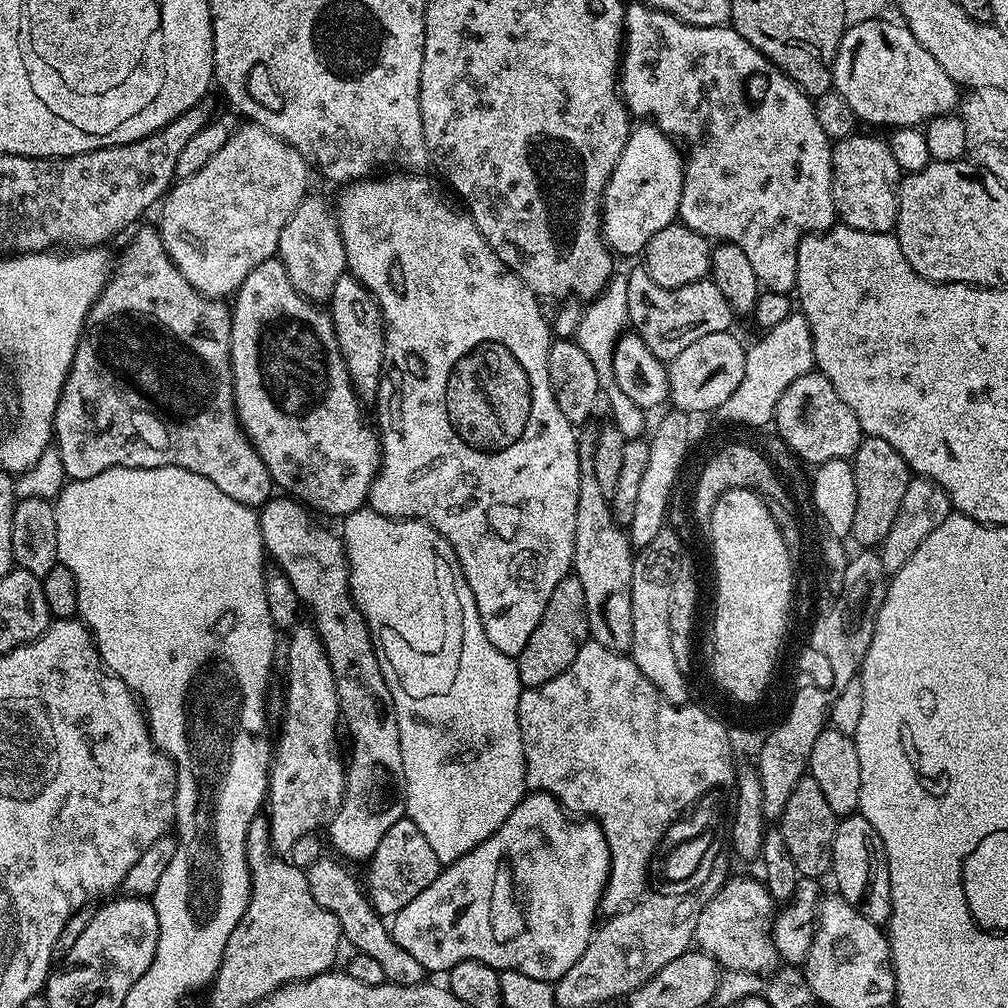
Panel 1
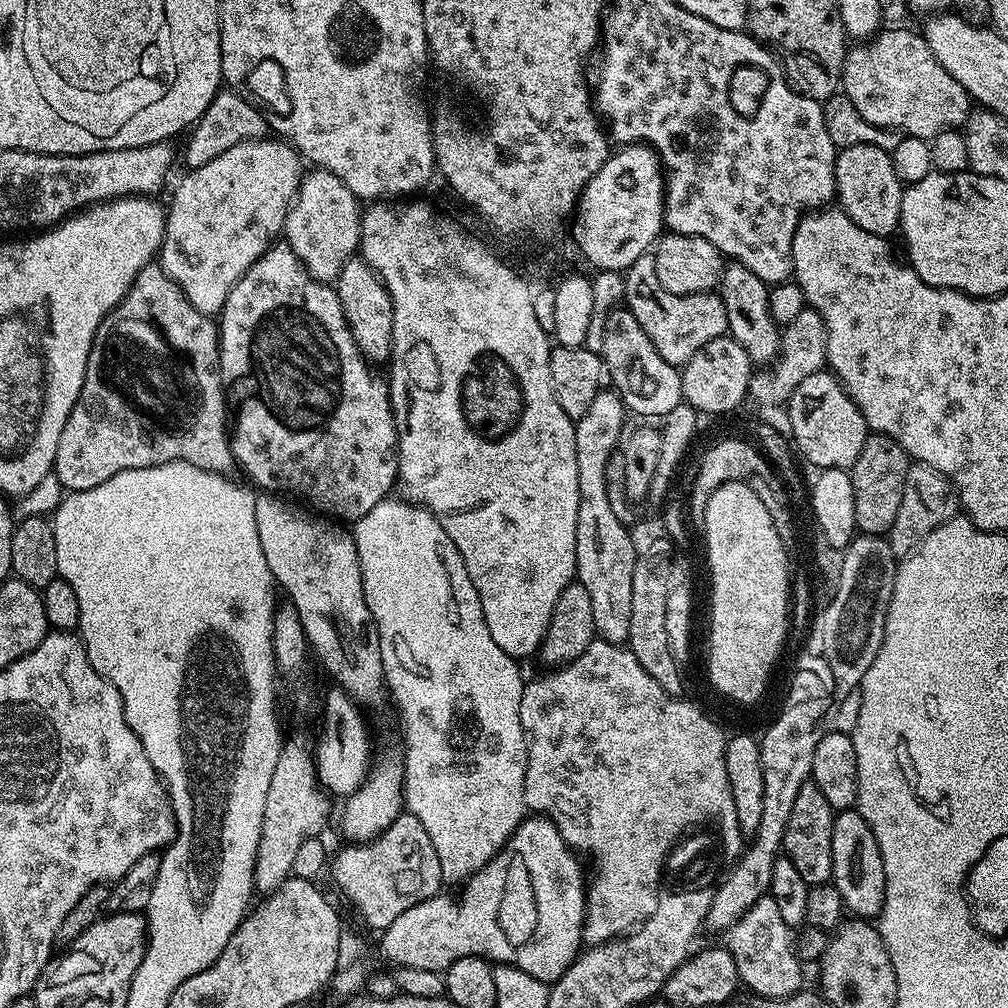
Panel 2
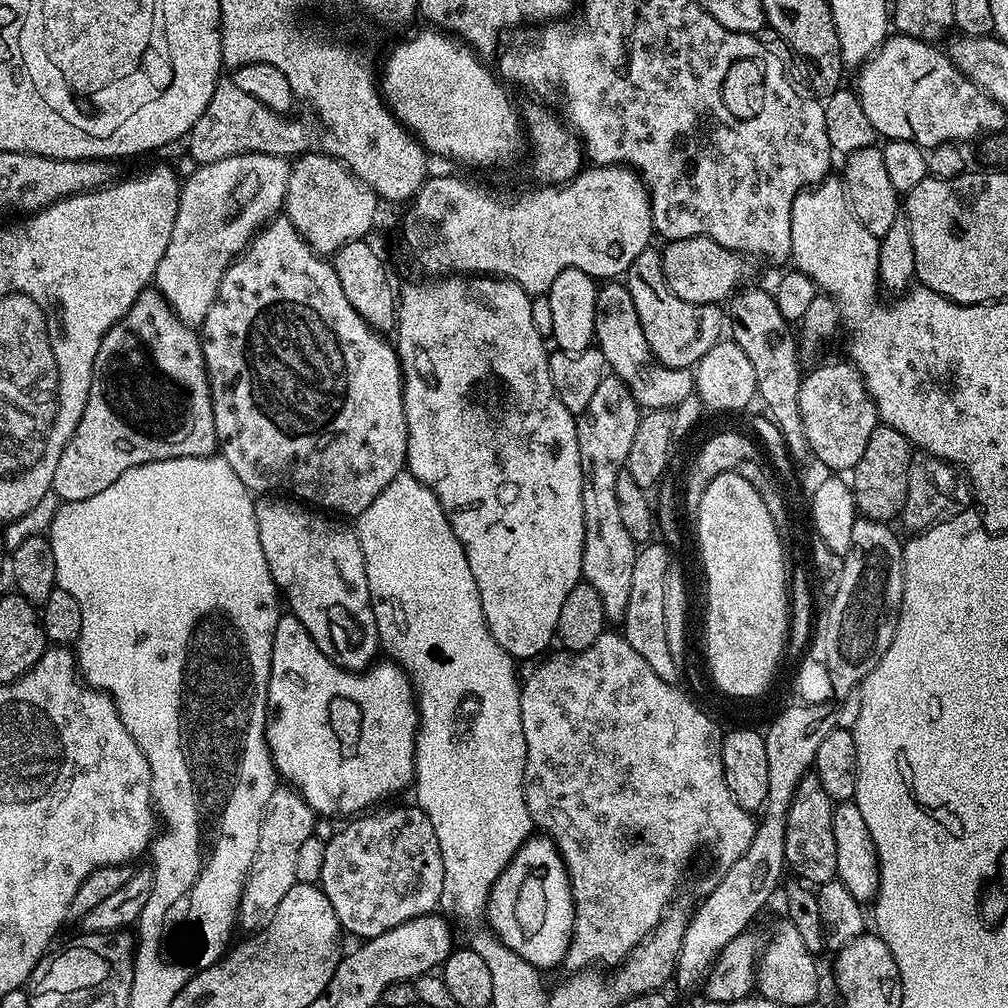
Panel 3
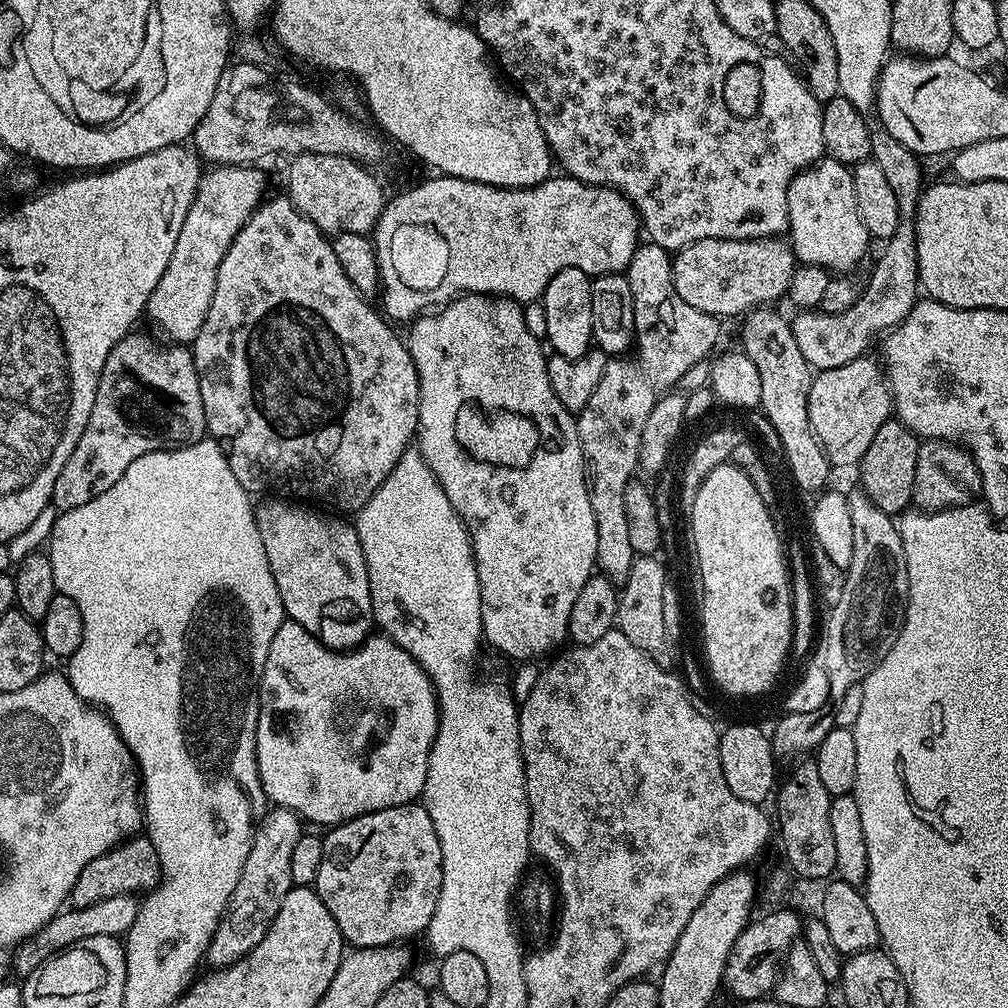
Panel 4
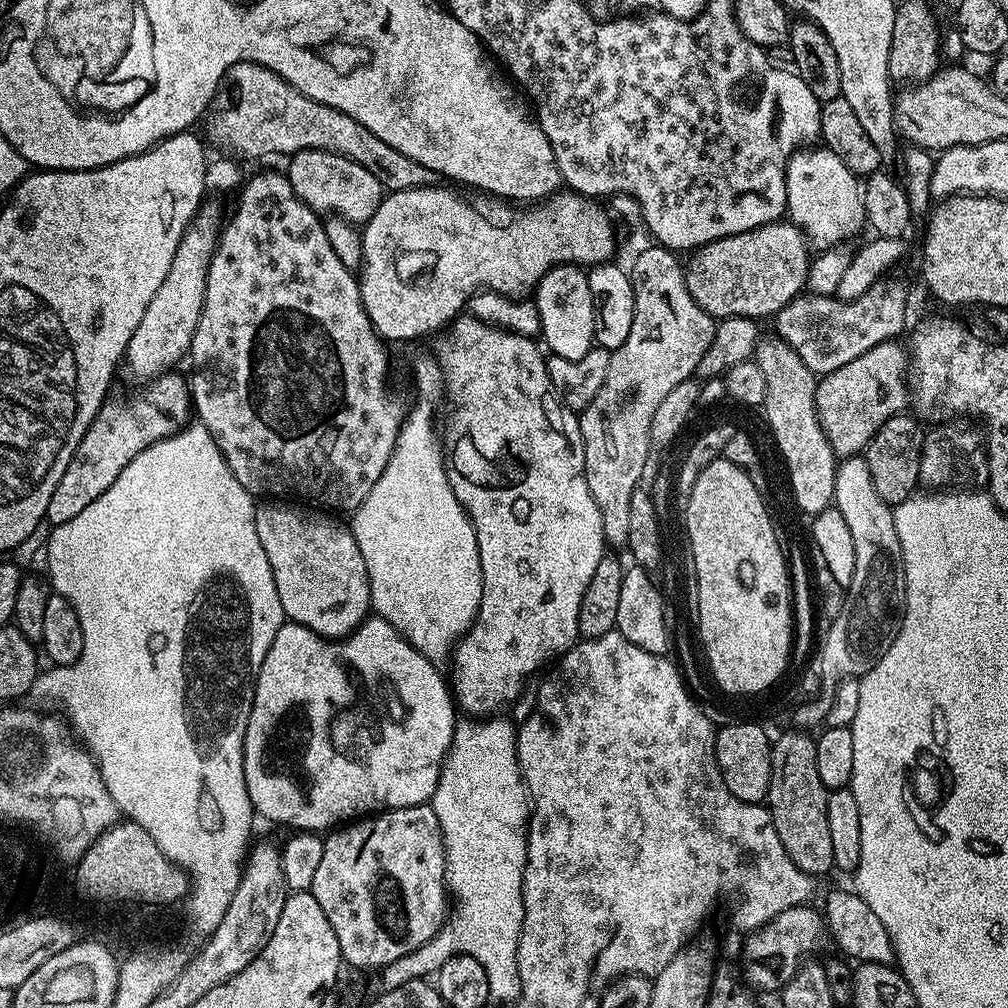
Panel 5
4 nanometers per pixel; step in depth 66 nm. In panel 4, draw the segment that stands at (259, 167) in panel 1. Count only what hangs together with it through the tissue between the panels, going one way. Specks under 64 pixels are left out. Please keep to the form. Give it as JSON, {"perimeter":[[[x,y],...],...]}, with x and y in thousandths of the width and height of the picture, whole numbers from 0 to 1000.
{"perimeter":[[[214,165],[206,169],[210,171],[203,170],[198,176],[192,200],[188,200],[185,220],[181,220],[181,232],[177,232],[173,252],[169,252],[169,264],[165,264],[165,272],[161,272],[145,307],[146,316],[151,316],[171,336],[168,338],[176,342],[189,342],[196,327],[200,327],[200,319],[204,319],[204,312],[212,296],[216,264],[220,264],[220,256],[224,256],[224,248],[228,248],[228,240],[234,235],[238,225],[246,219],[250,209],[258,203],[258,199],[263,197],[262,175],[256,168],[254,165]]]}

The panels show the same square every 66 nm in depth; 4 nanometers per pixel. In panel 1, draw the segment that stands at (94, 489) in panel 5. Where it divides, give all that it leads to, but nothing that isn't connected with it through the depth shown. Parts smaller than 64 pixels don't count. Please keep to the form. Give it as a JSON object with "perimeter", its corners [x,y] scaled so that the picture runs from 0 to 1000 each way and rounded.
{"perimeter":[[[154,225],[138,226],[134,227],[135,235],[128,240],[123,255],[114,263],[102,292],[95,297],[89,308],[87,319],[83,322],[83,332],[79,334],[79,342],[73,351],[69,371],[60,392],[52,423],[54,442],[62,454],[63,471],[67,476],[84,476],[110,464],[180,464],[212,478],[212,482],[216,482],[220,490],[228,490],[232,498],[240,498],[251,506],[257,505],[266,496],[271,495],[272,481],[266,464],[254,449],[254,443],[246,438],[246,432],[239,425],[238,416],[234,414],[234,399],[230,392],[230,307],[221,297],[201,294],[185,278],[175,266],[175,261],[172,260]]]}

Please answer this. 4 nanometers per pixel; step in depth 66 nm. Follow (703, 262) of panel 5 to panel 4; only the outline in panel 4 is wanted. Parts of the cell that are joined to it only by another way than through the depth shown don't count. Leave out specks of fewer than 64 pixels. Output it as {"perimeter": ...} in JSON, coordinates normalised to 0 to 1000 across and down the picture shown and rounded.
{"perimeter":[[[696,236],[685,244],[675,247],[666,255],[667,279],[669,288],[677,300],[688,304],[711,315],[718,313],[737,314],[747,306],[766,304],[773,294],[777,295],[784,284],[788,268],[792,265],[790,253],[786,250],[785,241],[778,236],[760,238],[717,238],[716,236]]]}

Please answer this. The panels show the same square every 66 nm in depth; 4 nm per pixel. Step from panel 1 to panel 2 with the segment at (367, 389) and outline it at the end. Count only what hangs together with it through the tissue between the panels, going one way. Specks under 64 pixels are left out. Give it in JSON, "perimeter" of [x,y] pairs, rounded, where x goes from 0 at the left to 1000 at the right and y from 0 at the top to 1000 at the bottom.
{"perimeter":[[[350,256],[339,264],[331,279],[335,300],[339,300],[339,312],[349,328],[351,339],[366,362],[384,362],[389,356],[389,328],[391,327],[391,304],[377,274],[359,256]]]}

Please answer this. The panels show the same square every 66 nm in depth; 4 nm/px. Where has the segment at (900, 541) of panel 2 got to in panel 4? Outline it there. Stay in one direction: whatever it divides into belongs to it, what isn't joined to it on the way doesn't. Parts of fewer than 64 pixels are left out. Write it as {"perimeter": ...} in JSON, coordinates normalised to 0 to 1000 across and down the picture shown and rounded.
{"perimeter":[[[917,437],[911,446],[911,462],[907,465],[905,500],[914,508],[934,508],[971,497],[974,474],[959,444],[941,437]]]}

